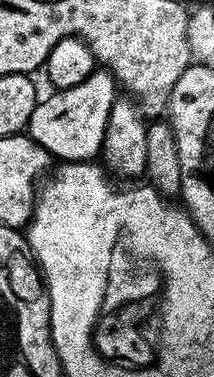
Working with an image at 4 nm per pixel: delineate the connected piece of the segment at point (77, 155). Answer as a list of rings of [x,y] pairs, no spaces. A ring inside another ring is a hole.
[[[97,67],[78,85],[61,88],[51,92],[47,99],[41,98],[35,105],[32,119],[28,123],[26,131],[30,139],[50,152],[61,162],[82,163],[95,160],[103,150],[106,123],[109,120],[110,109],[113,108],[113,101],[118,97],[118,84],[116,79],[107,68]]]

